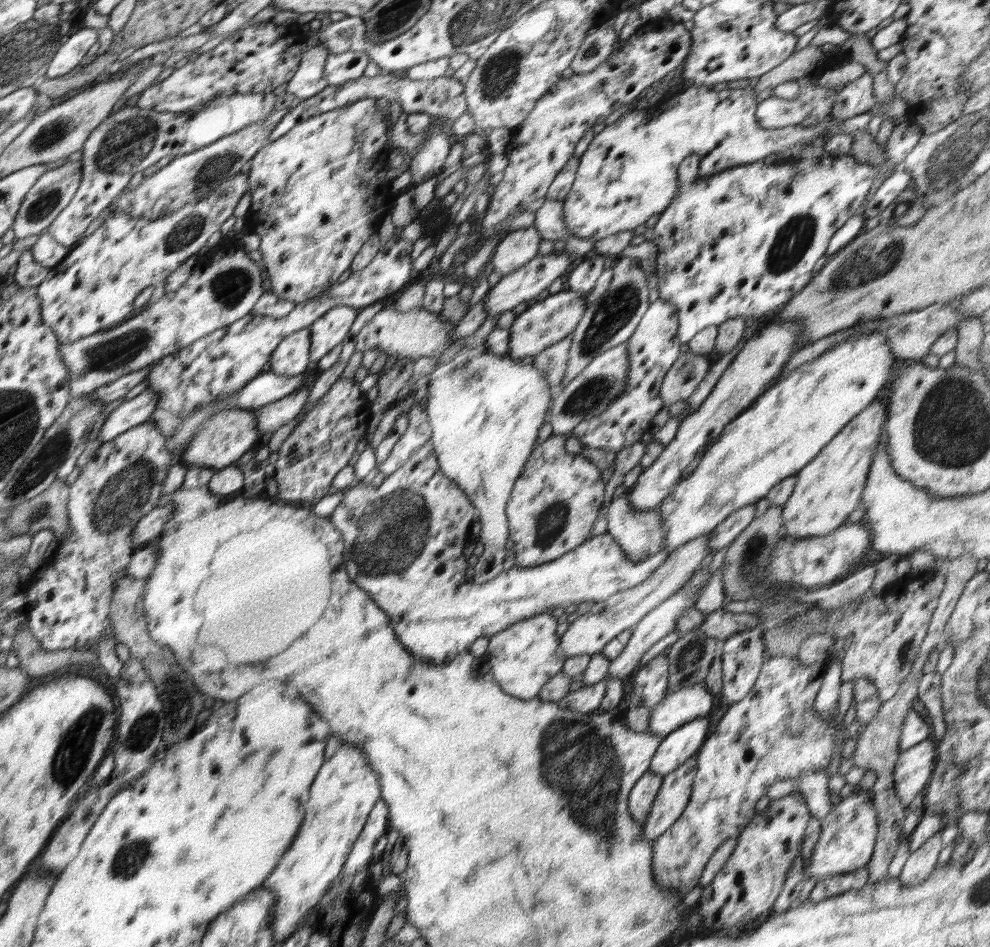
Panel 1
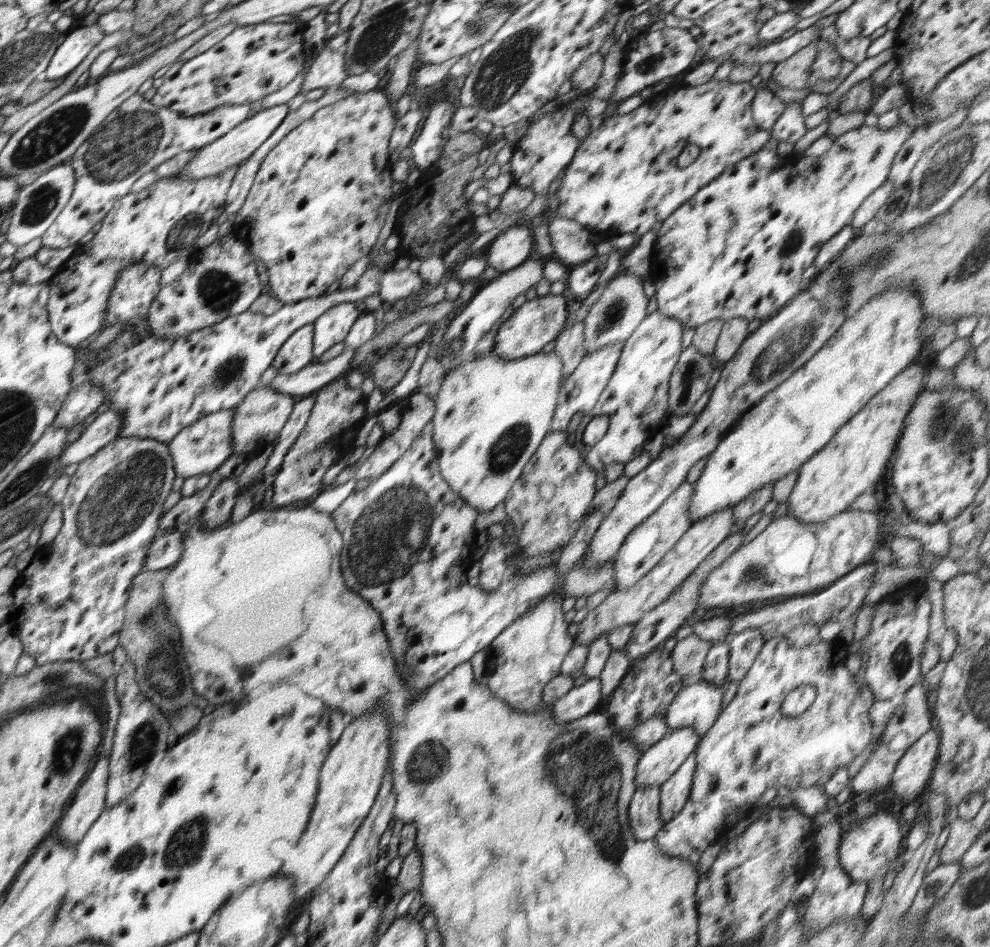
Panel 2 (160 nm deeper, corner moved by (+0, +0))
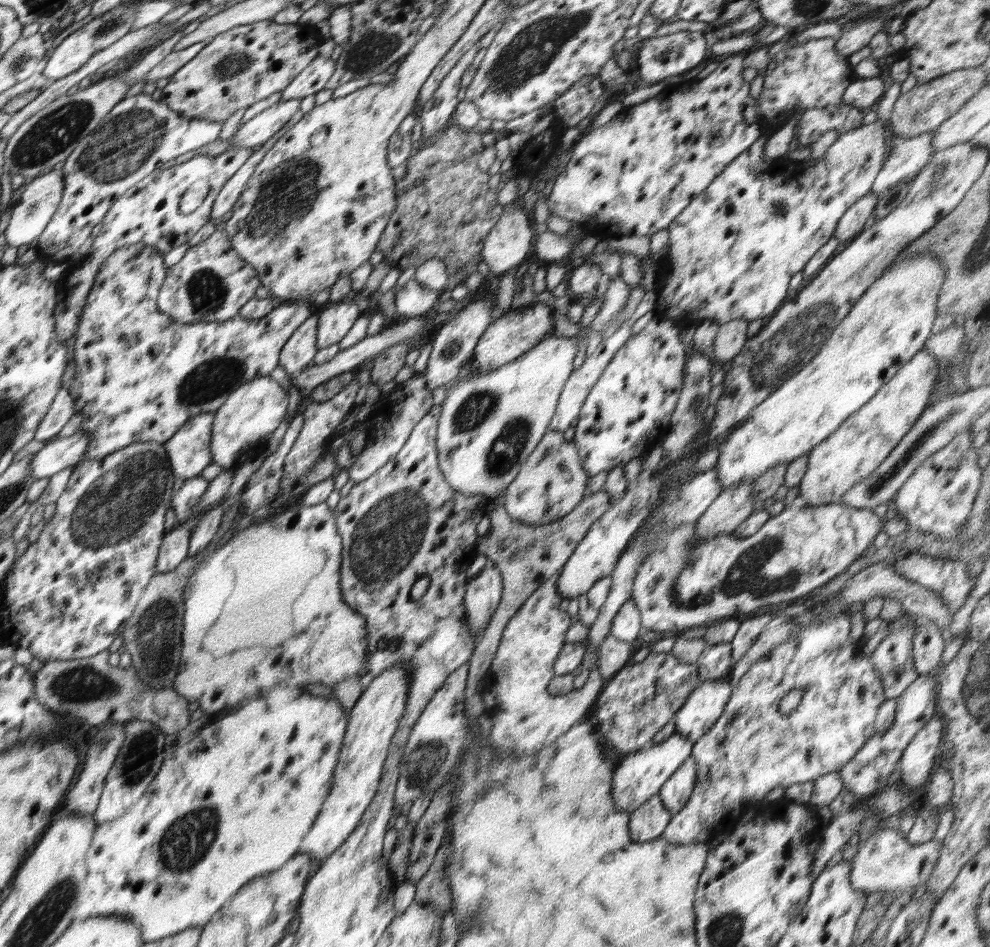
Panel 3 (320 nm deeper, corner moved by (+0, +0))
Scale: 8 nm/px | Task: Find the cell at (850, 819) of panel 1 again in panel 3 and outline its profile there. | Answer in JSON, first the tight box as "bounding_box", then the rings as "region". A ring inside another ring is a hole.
{"bounding_box":[851,827,943,901],"region":[[[878,827],[867,841],[857,845],[858,852],[851,863],[852,888],[868,894],[882,890],[886,901],[917,888],[931,877],[942,843],[943,841],[930,839],[922,844],[911,845],[899,830]]]}

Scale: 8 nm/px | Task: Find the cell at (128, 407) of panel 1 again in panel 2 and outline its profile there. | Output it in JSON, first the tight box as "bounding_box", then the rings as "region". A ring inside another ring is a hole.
{"bounding_box":[59,410,123,468],"region":[[[108,410],[97,416],[88,427],[84,427],[80,437],[66,445],[59,458],[60,468],[76,464],[96,454],[105,444],[117,438],[123,423],[123,414]]]}

